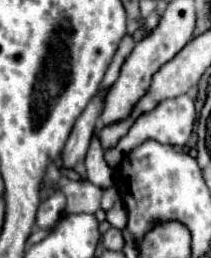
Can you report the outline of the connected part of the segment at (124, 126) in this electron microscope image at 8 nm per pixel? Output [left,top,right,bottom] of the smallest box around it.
[98,115,134,147]

